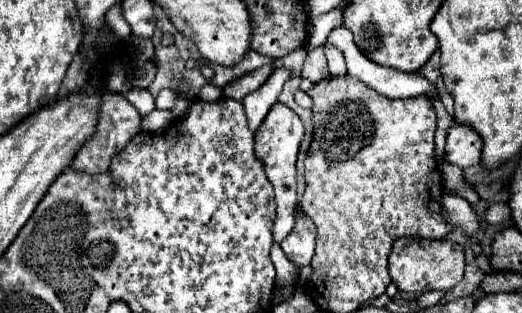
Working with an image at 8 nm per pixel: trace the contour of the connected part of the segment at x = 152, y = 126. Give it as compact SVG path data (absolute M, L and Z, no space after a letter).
M153 110L149 116L143 118L141 128L143 132L161 132L163 128L167 128L167 124L171 124L173 116L167 110Z

